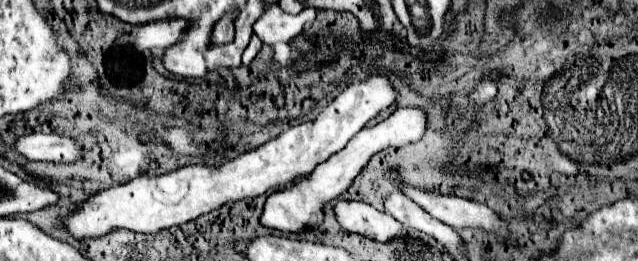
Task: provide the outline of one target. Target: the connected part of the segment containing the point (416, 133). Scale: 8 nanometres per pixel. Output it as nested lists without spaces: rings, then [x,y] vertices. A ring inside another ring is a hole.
[[[396,108],[396,112],[376,124],[374,128],[364,128],[360,130],[350,142],[346,148],[342,148],[340,152],[336,152],[336,156],[330,156],[324,164],[318,164],[312,174],[304,176],[302,180],[296,180],[292,182],[290,186],[286,188],[280,188],[276,192],[272,192],[268,198],[266,198],[266,204],[264,204],[264,212],[260,216],[260,224],[266,226],[266,228],[272,228],[272,230],[280,230],[280,232],[304,232],[304,230],[316,230],[320,228],[320,224],[324,222],[324,208],[328,202],[332,202],[336,196],[340,196],[354,180],[354,176],[368,164],[370,156],[388,148],[388,146],[394,146],[394,148],[400,148],[408,142],[416,142],[422,138],[426,130],[426,114],[424,110],[420,108]]]

